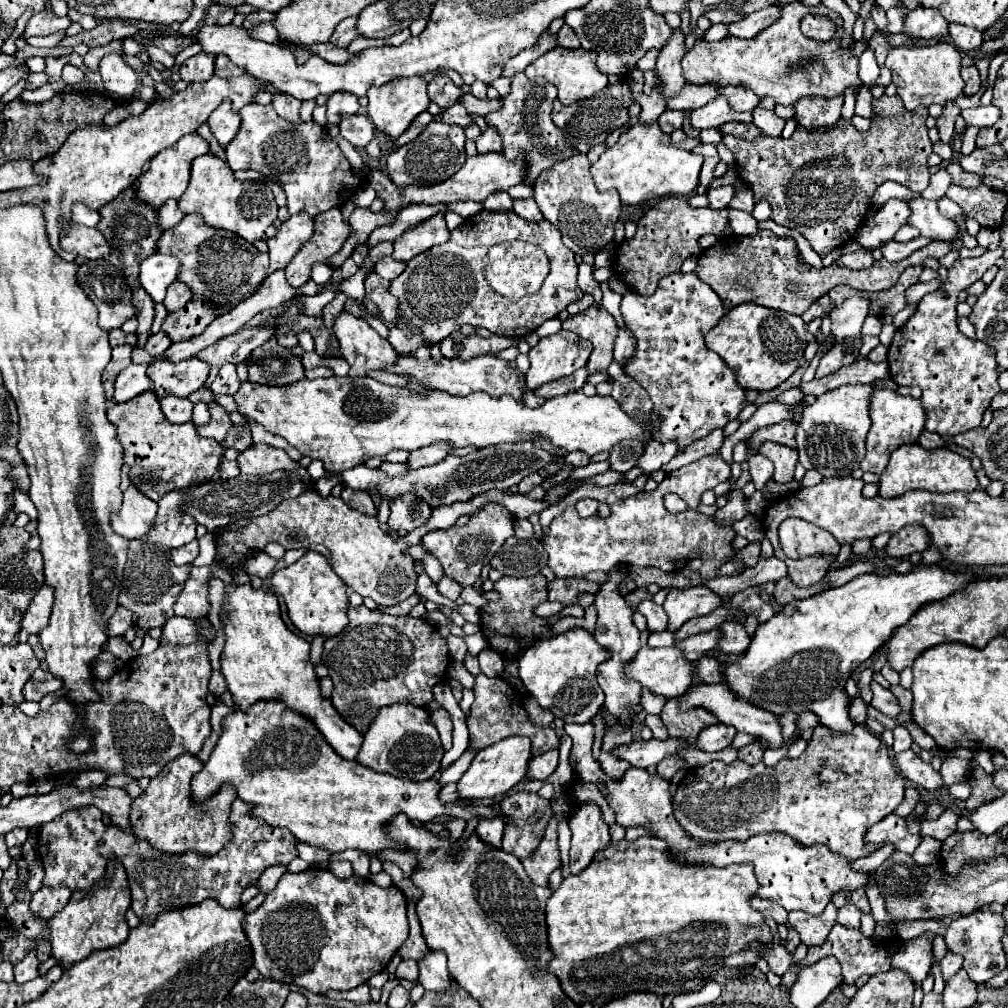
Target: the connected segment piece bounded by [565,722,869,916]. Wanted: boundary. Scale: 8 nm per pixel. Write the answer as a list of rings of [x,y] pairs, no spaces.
[[[591,722],[587,724],[565,724],[565,732],[571,736],[573,740],[573,748],[571,748],[571,758],[573,758],[573,778],[581,780],[581,784],[589,782],[589,784],[597,784],[597,788],[605,786],[609,796],[607,796],[607,804],[613,808],[615,816],[617,816],[617,824],[623,826],[623,828],[631,828],[631,826],[643,826],[647,828],[653,836],[661,838],[667,842],[667,852],[675,858],[675,862],[679,864],[695,864],[695,866],[707,866],[707,864],[713,864],[713,866],[727,866],[727,864],[753,864],[755,868],[755,876],[757,876],[757,882],[759,882],[759,890],[755,892],[757,898],[761,900],[771,900],[779,906],[783,906],[787,912],[789,910],[803,910],[803,912],[809,912],[813,916],[821,914],[825,904],[831,900],[831,896],[835,892],[839,892],[839,888],[845,888],[845,890],[855,890],[855,888],[861,888],[869,882],[869,874],[867,872],[853,872],[849,868],[849,860],[845,860],[843,856],[837,856],[833,852],[829,852],[825,846],[813,846],[813,848],[805,848],[801,844],[797,844],[793,838],[781,834],[781,832],[769,832],[769,834],[757,834],[745,842],[741,840],[723,840],[723,842],[699,842],[695,838],[691,838],[683,828],[681,824],[675,820],[673,816],[673,804],[671,804],[671,794],[669,794],[669,782],[663,780],[661,776],[653,774],[649,776],[649,772],[645,768],[629,768],[625,772],[623,778],[619,780],[613,780],[609,778],[599,762],[593,758],[593,740],[595,740],[595,726]]]

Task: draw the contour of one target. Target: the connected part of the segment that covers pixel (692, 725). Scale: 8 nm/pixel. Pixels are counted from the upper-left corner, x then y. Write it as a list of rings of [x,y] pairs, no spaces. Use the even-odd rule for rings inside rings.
[[[671,698],[665,702],[661,720],[669,730],[671,738],[683,738],[683,740],[695,740],[697,734],[711,724],[719,724],[719,720],[705,708],[689,708],[681,710],[679,700]]]

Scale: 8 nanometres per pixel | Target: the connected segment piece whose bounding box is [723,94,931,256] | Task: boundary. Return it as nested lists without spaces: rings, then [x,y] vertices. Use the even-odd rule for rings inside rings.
[[[883,94],[881,100],[873,100],[873,112],[881,118],[875,120],[867,132],[859,132],[853,124],[839,120],[829,132],[805,132],[805,128],[797,128],[791,138],[771,138],[761,134],[753,142],[745,142],[735,136],[723,136],[723,144],[735,156],[739,178],[747,180],[755,194],[755,202],[767,200],[773,210],[771,220],[803,234],[819,256],[829,254],[833,248],[843,246],[855,236],[855,230],[867,216],[873,192],[883,182],[893,180],[913,192],[923,192],[929,186],[931,174],[927,156],[931,154],[931,140],[925,126],[925,120],[929,116],[927,108],[909,112],[905,110],[899,96]]]

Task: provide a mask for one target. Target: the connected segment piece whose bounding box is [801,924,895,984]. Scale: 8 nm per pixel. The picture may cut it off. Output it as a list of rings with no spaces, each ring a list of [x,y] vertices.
[[[835,924],[827,936],[827,940],[821,946],[811,946],[805,960],[801,960],[801,966],[809,966],[823,956],[835,956],[843,966],[843,980],[845,984],[855,984],[855,980],[863,974],[873,976],[879,972],[887,972],[891,968],[891,954],[893,954],[895,942],[877,942],[873,938],[867,938],[861,934],[861,930],[847,930],[841,924]]]

